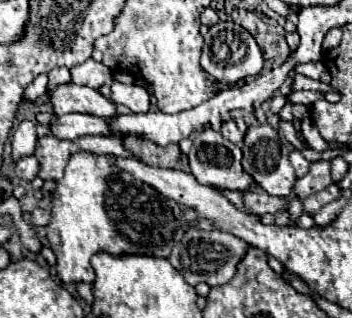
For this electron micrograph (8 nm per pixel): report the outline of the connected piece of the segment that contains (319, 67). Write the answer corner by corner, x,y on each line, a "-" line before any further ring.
318,61
318,63
308,63
308,65
298,65
294,71
300,73
300,75
304,75
304,77
310,77
310,79
320,79
320,75
326,69
324,69
324,63

